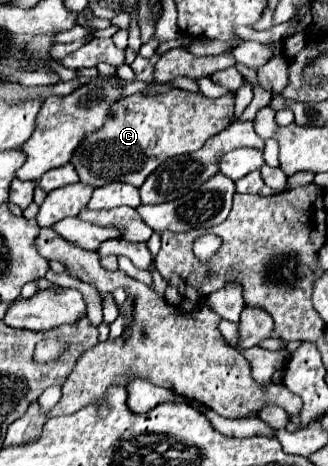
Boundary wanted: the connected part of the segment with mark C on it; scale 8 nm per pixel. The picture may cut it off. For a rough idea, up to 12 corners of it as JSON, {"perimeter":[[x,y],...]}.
{"perimeter":[[235,94],[125,96],[73,156],[81,182],[141,186],[235,122]]}

